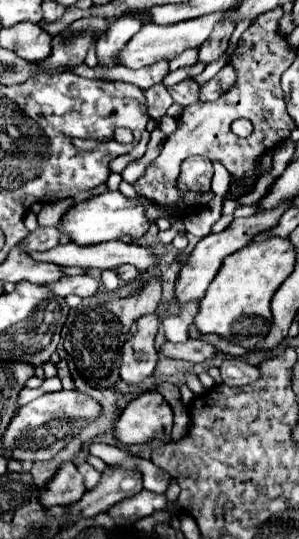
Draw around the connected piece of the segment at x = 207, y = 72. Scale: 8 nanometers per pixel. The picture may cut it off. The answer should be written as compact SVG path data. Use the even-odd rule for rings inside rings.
M222 57L218 61L209 63L201 74L192 77L192 79L195 80L199 85L203 85L205 82L214 77L214 75L216 75L226 64L226 58Z

